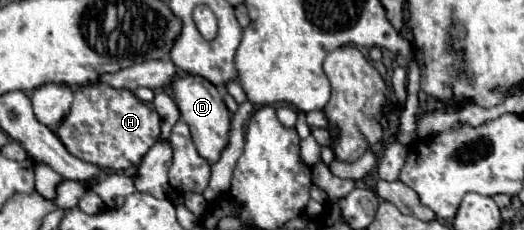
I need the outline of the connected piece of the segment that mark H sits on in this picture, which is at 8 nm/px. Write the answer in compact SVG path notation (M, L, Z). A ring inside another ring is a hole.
M95 82L85 84L75 92L71 112L59 128L63 146L77 158L93 162L101 168L127 170L137 166L147 150L159 140L159 124L159 114L145 106L131 90L115 90L105 82Z

